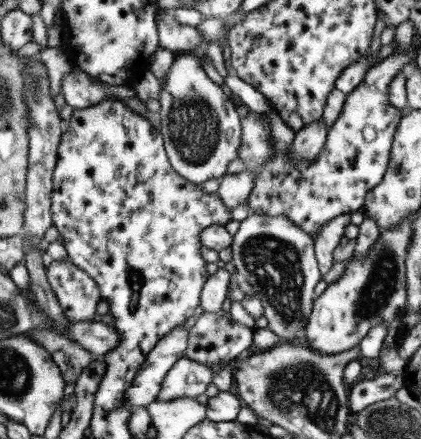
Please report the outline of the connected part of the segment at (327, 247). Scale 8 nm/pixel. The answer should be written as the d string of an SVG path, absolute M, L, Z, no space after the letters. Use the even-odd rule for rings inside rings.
M351 213L338 215L326 222L319 232L313 236L313 253L321 276L332 267L332 251L336 250L338 241L342 239L344 227L349 225Z

